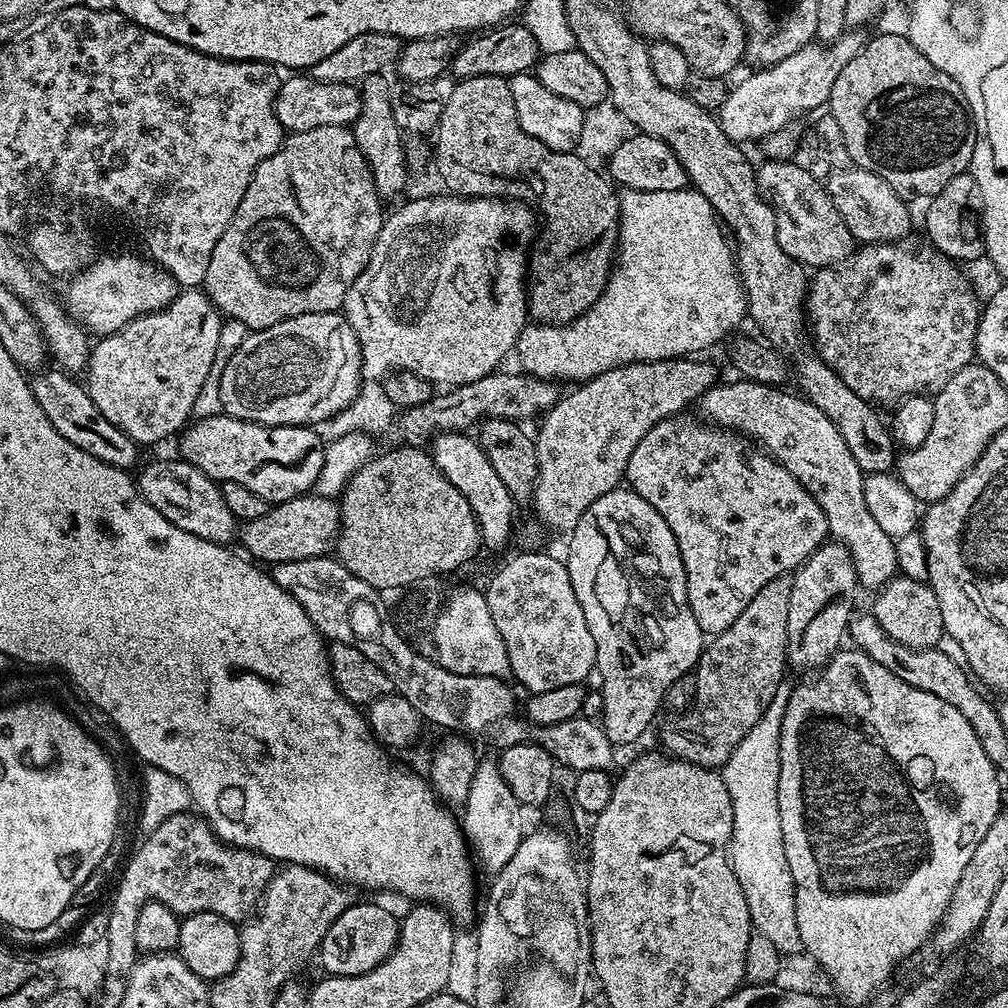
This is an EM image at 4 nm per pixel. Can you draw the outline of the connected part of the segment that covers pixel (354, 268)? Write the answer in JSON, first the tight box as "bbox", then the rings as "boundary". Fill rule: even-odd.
{"bbox":[202,126,386,330],"boundary":[[[314,126],[314,130],[305,132],[293,132],[281,144],[280,149],[266,162],[258,166],[256,173],[252,175],[250,186],[238,202],[238,210],[226,226],[222,238],[212,251],[210,266],[206,266],[206,278],[202,290],[212,299],[214,306],[227,319],[242,322],[250,330],[269,328],[278,322],[286,322],[290,318],[298,318],[302,314],[318,314],[319,312],[340,312],[344,307],[344,299],[350,290],[350,286],[362,274],[366,262],[370,262],[370,254],[374,250],[374,242],[382,230],[386,219],[386,208],[383,208],[382,198],[374,186],[374,178],[362,150],[358,150],[358,142],[354,138],[351,127],[348,126]]]}

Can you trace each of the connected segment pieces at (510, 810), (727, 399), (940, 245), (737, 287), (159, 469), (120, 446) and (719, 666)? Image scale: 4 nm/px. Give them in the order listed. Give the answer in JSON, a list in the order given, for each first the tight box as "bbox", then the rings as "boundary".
[{"bbox":[462,759,526,874],"boundary":[[[481,759],[478,770],[474,770],[474,782],[470,784],[470,794],[463,812],[462,827],[479,871],[487,874],[500,872],[502,866],[514,858],[514,850],[522,846],[526,835],[526,808],[518,802],[518,798],[514,798],[514,790],[510,790],[506,778],[502,778],[499,763],[495,759]]]},{"bbox":[698,378,897,590],"boundary":[[[736,378],[733,384],[713,384],[711,390],[700,397],[698,408],[709,416],[707,419],[713,425],[735,430],[749,441],[757,440],[761,444],[757,445],[811,494],[814,502],[822,506],[822,514],[826,514],[829,537],[844,544],[852,556],[859,587],[879,590],[897,575],[896,540],[874,522],[866,507],[866,473],[854,462],[854,454],[850,454],[850,446],[846,446],[842,434],[838,434],[838,426],[805,397],[795,391],[784,391],[788,390]]]},{"bbox":[924,171,984,262],"boundary":[[[971,171],[950,178],[950,182],[937,196],[927,201],[924,228],[928,231],[927,243],[953,262],[976,260],[984,256],[984,238],[980,223],[980,191]]]},{"bbox":[514,186,748,382],"boundary":[[[691,186],[682,190],[650,190],[649,192],[625,188],[619,193],[619,197],[620,239],[612,271],[608,274],[608,285],[602,290],[598,302],[594,302],[594,306],[590,306],[590,310],[586,310],[578,319],[571,320],[568,324],[541,324],[539,322],[525,324],[524,329],[520,331],[520,337],[516,340],[514,352],[515,355],[520,355],[521,366],[519,365],[519,367],[527,375],[537,376],[543,380],[553,382],[561,382],[560,380],[583,382],[592,379],[593,376],[602,374],[606,370],[614,370],[627,364],[637,364],[648,360],[675,360],[687,357],[689,354],[700,354],[703,353],[700,352],[703,348],[718,343],[727,332],[733,331],[732,333],[735,333],[737,331],[735,328],[739,326],[740,319],[745,319],[748,311],[748,299],[744,297],[744,287],[740,281],[740,274],[736,271],[736,257],[733,245],[730,243],[716,211],[712,209],[710,202],[703,194],[697,192]]]},{"bbox":[137,458,238,545],"boundary":[[[182,458],[150,463],[137,477],[137,487],[148,502],[167,521],[188,533],[197,534],[215,544],[229,545],[238,532],[238,521],[226,506],[219,485]]]},{"bbox":[30,366,138,470],"boundary":[[[48,366],[37,371],[31,377],[30,383],[38,406],[42,406],[54,430],[58,430],[62,438],[78,446],[78,450],[86,450],[94,454],[94,458],[98,458],[103,464],[125,470],[131,469],[133,467],[131,464],[136,460],[136,451],[138,451],[136,441],[130,439],[122,430],[118,430],[114,422],[110,422],[100,413],[83,383],[75,384],[72,380],[75,379],[56,366]]]},{"bbox":[663,576,791,770],"boundary":[[[788,576],[766,582],[766,586],[754,594],[754,602],[750,602],[724,632],[715,633],[706,650],[701,652],[694,669],[697,696],[687,711],[681,711],[675,717],[677,720],[670,721],[664,728],[663,747],[677,760],[713,770],[723,769],[730,754],[734,754],[734,746],[750,734],[750,726],[754,726],[766,706],[770,706],[770,698],[774,698],[778,686],[786,680],[791,586]]]}]

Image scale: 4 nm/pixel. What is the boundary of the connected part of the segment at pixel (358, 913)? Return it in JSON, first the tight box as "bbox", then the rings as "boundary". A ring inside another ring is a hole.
{"bbox":[318,904,400,976],"boundary":[[[351,904],[326,930],[318,949],[318,961],[329,976],[357,976],[374,970],[396,948],[400,920],[380,904]]]}

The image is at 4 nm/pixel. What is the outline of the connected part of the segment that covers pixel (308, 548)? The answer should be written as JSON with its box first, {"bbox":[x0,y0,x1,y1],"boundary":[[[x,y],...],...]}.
{"bbox":[238,494,339,566],"boundary":[[[305,494],[271,505],[268,512],[262,514],[262,518],[243,521],[238,540],[244,543],[243,551],[253,561],[264,566],[275,566],[315,556],[327,556],[333,551],[339,535],[339,503],[331,496]]]}

